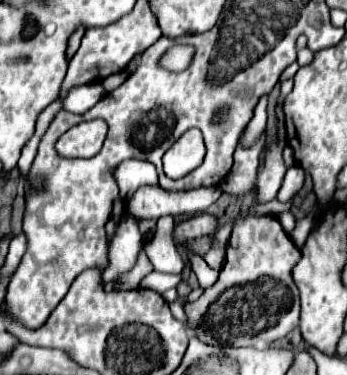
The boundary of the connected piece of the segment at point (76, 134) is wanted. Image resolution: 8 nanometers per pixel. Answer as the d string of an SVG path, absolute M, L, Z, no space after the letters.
M96 119L68 129L56 143L56 151L64 157L94 157L102 149L107 135L107 124Z

